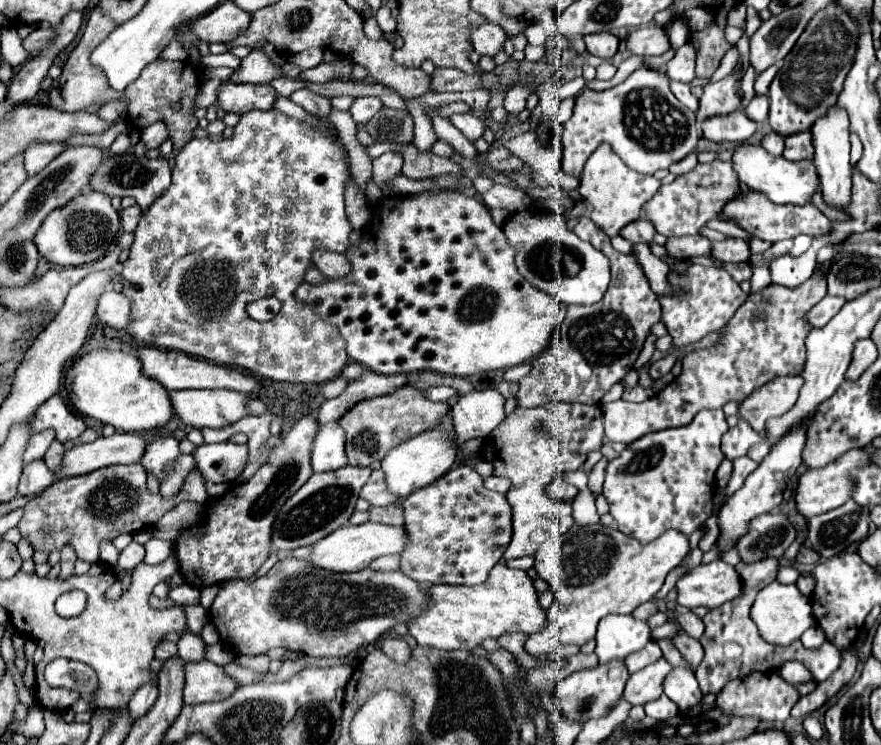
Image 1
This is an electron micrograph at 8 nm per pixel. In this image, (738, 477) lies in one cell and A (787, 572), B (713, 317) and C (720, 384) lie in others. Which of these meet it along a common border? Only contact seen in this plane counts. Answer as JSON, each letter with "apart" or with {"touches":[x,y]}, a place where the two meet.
{"A":"apart","B":"apart","C":"apart"}

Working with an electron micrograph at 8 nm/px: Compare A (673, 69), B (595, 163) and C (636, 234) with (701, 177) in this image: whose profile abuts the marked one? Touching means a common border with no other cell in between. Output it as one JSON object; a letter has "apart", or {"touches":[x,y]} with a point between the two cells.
{"A":"apart","B":{"touches":[650,200]},"C":{"touches":[651,222]}}

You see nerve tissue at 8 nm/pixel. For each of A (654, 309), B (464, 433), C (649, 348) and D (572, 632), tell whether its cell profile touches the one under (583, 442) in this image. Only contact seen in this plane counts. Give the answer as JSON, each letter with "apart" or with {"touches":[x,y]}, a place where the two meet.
{"A":{"touches":[569,402]},"B":{"touches":[496,426]},"C":"apart","D":{"touches":[553,540]}}

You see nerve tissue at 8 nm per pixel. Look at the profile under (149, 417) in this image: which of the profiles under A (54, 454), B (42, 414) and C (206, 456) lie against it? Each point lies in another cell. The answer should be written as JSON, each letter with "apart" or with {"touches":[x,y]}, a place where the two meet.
{"A":"apart","B":{"touches":[71,408]},"C":"apart"}

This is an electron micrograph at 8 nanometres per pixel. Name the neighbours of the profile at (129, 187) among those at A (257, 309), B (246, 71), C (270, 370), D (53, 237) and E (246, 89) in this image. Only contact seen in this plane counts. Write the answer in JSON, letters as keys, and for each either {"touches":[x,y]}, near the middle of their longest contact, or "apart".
{"A":"apart","B":"apart","C":{"touches":[164,190]},"D":{"touches":[100,191]},"E":"apart"}

